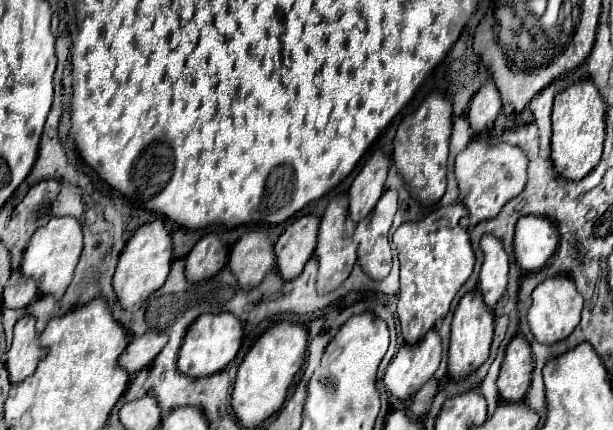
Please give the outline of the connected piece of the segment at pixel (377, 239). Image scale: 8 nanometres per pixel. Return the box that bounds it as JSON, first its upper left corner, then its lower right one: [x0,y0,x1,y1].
[353,187,398,279]

